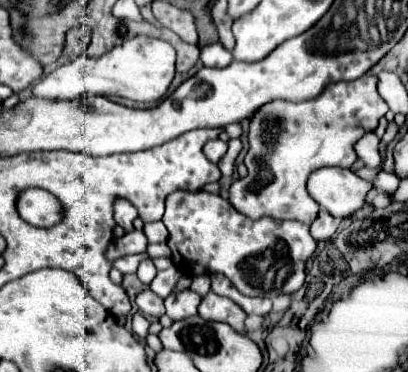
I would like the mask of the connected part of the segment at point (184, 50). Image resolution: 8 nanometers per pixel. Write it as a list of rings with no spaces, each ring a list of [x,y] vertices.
[[[170,32],[170,44],[174,46],[174,50],[178,52],[178,70],[180,72],[188,72],[196,62],[198,62],[198,54],[200,54],[200,48],[194,46],[194,44],[184,44],[176,34]]]

